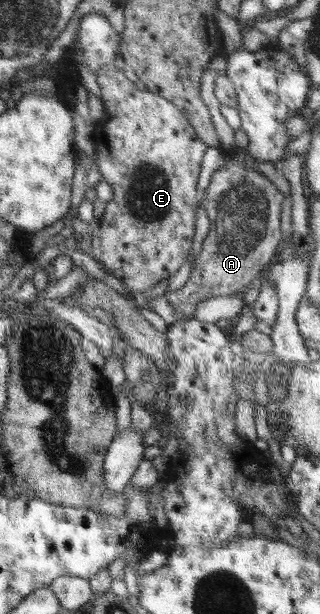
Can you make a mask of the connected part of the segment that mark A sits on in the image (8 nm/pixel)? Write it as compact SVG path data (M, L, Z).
M229 163L213 174L209 187L199 199L208 214L208 235L203 241L201 253L195 258L189 280L178 290L165 292L165 300L175 312L185 316L184 320L193 319L197 306L209 298L243 296L251 285L260 281L263 273L274 263L276 251L283 246L280 224L284 195L271 180L255 169L244 169L241 164L235 166Z

